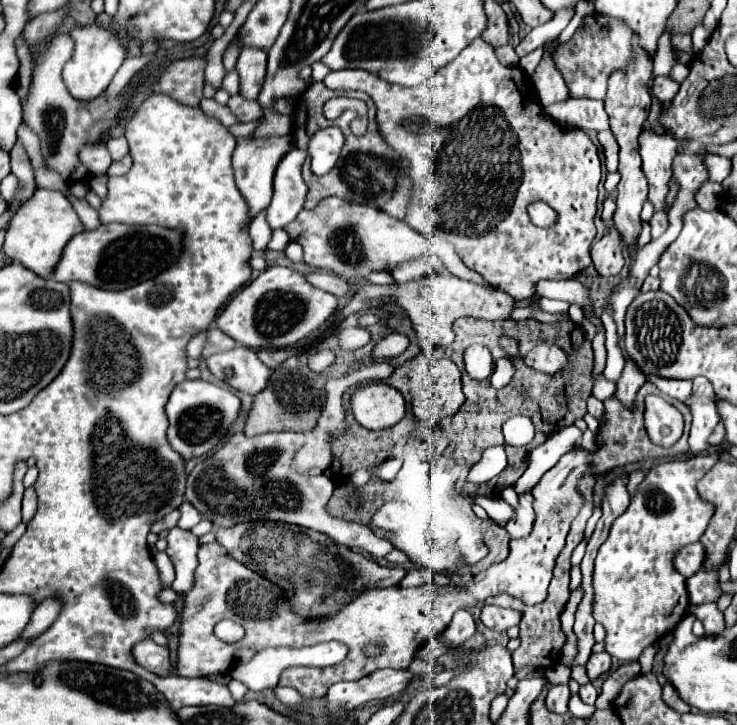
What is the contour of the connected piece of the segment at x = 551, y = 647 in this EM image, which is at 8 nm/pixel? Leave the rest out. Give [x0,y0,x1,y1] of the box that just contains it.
[485,465,595,669]

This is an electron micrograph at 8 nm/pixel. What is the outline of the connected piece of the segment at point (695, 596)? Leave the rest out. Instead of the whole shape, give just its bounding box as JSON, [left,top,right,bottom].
[687,573,721,605]

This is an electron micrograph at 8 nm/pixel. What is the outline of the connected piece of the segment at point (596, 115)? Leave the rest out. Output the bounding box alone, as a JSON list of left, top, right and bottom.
[545,99,609,131]

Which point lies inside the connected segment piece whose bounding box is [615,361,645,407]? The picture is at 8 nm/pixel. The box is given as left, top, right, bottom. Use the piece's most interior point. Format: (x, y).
(632, 378)

